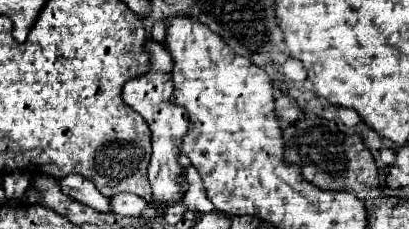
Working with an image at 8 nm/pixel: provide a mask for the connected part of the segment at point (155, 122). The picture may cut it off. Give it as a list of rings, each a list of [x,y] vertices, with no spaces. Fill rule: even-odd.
[[[149,39],[145,43],[145,53],[149,53],[149,57],[151,57],[151,69],[145,75],[127,81],[123,85],[121,99],[131,109],[135,109],[147,121],[147,125],[151,129],[151,135],[153,135],[153,153],[151,153],[151,163],[149,163],[149,183],[153,189],[151,207],[157,213],[165,213],[165,209],[171,209],[183,197],[183,185],[181,185],[183,167],[179,163],[179,153],[181,153],[179,145],[187,133],[189,121],[187,121],[187,113],[185,113],[185,109],[181,109],[181,105],[169,103],[171,95],[173,95],[173,81],[171,81],[173,59],[171,59],[167,47]]]

